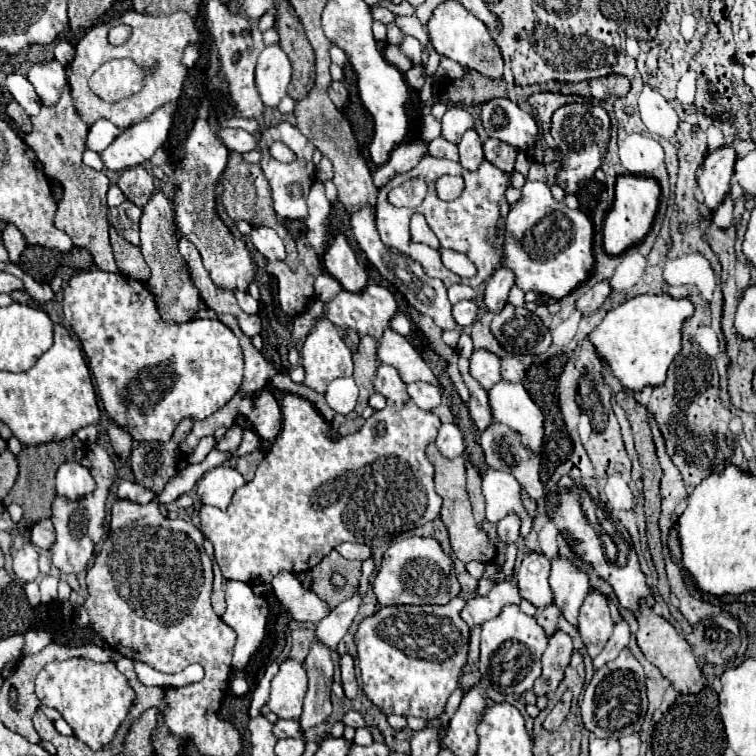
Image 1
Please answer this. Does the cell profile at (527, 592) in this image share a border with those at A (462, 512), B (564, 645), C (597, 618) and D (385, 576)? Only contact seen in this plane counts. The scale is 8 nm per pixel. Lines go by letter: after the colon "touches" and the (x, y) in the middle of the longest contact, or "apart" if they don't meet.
A: apart
B: apart
C: apart
D: apart

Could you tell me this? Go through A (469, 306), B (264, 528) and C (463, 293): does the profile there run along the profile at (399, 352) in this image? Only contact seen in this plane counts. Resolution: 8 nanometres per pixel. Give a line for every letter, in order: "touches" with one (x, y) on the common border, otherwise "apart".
A: apart
B: touches (396, 369)
C: apart

